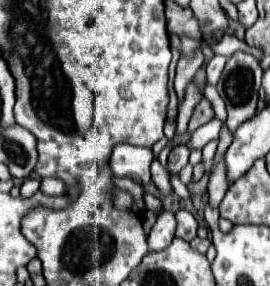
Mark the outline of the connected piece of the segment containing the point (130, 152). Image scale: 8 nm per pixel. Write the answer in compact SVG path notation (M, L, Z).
M120 143L112 149L110 167L116 177L130 177L140 185L148 185L150 179L150 163L154 161L154 153L148 147L134 147Z

